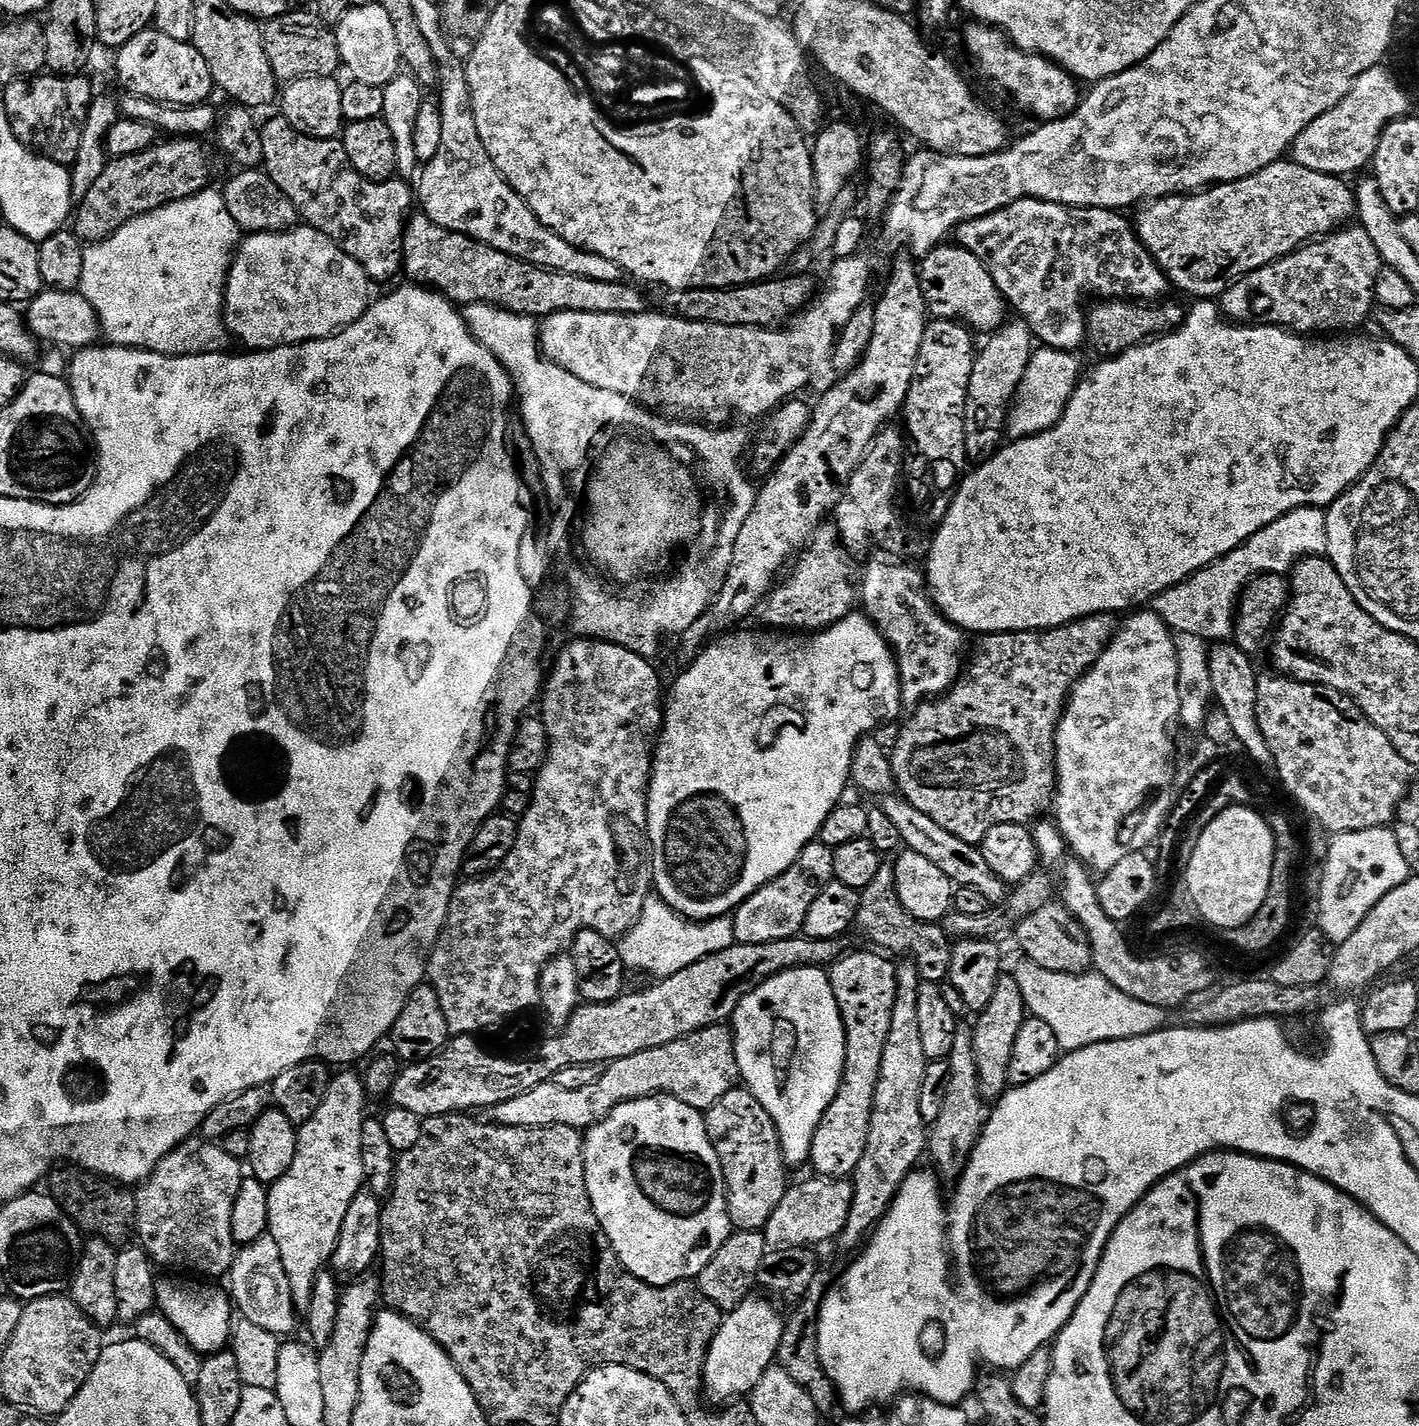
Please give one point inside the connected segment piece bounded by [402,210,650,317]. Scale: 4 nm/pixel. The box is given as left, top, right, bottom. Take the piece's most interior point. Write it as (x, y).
(468, 272)

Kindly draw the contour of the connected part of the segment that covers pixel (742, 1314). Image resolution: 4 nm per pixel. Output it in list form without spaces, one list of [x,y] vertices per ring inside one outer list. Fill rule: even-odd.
[[[753,1294],[746,1297],[734,1311],[727,1313],[720,1321],[720,1329],[714,1334],[704,1363],[704,1391],[711,1399],[713,1396],[714,1399],[720,1400],[716,1402],[732,1402],[737,1398],[747,1397],[754,1390],[754,1386],[758,1386],[762,1374],[766,1374],[766,1370],[773,1367],[777,1359],[776,1351],[782,1342],[786,1316],[771,1304],[773,1303],[771,1299],[759,1295]]]

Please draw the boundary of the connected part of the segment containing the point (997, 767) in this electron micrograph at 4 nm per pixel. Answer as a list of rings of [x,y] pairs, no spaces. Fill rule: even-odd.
[[[1099,612],[1093,616],[1084,616],[1080,620],[1075,620],[1069,624],[1064,624],[1060,628],[1046,628],[1038,632],[994,632],[983,637],[980,644],[980,657],[976,660],[976,665],[972,669],[965,671],[960,679],[956,681],[954,687],[945,692],[944,695],[929,699],[919,705],[916,712],[904,724],[904,729],[900,732],[900,737],[896,740],[896,749],[891,749],[892,769],[896,775],[896,788],[899,795],[911,802],[922,814],[934,818],[934,822],[943,824],[950,834],[962,838],[962,842],[970,842],[979,846],[990,834],[994,826],[1003,824],[1023,824],[1031,825],[1044,811],[1051,809],[1056,795],[1056,727],[1060,724],[1060,718],[1064,714],[1064,709],[1068,703],[1069,695],[1081,676],[1084,675],[1085,666],[1096,663],[1097,658],[1108,648],[1108,643],[1118,631],[1118,620],[1113,613]],[[1076,656],[1084,665],[1076,664]]]

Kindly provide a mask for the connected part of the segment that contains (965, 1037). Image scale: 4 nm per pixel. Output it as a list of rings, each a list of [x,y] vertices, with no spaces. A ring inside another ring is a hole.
[[[957,1027],[954,1038],[954,1050],[948,1056],[950,1066],[950,1090],[946,1090],[946,1102],[942,1106],[942,1114],[930,1125],[927,1155],[932,1156],[935,1171],[945,1181],[959,1181],[964,1175],[969,1158],[984,1132],[984,1124],[988,1120],[989,1105],[980,1089],[978,1062],[974,1056],[973,1029]]]

